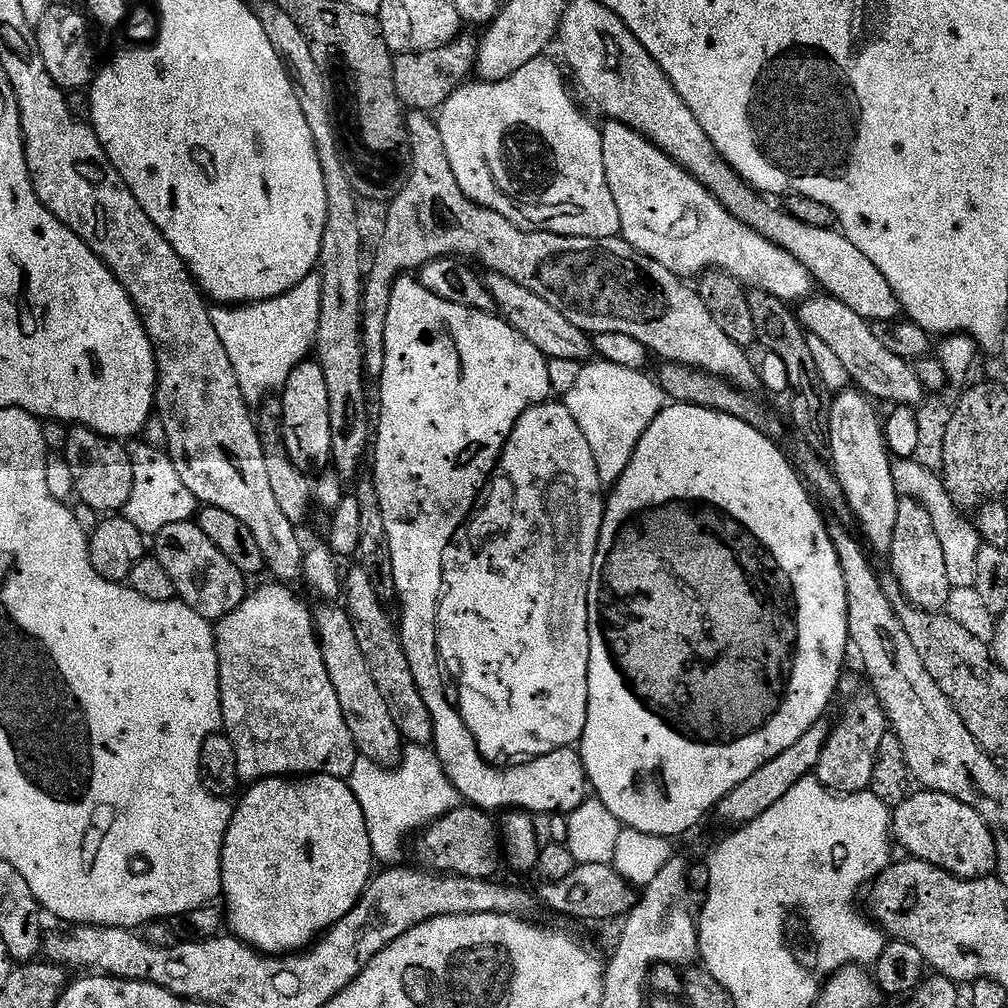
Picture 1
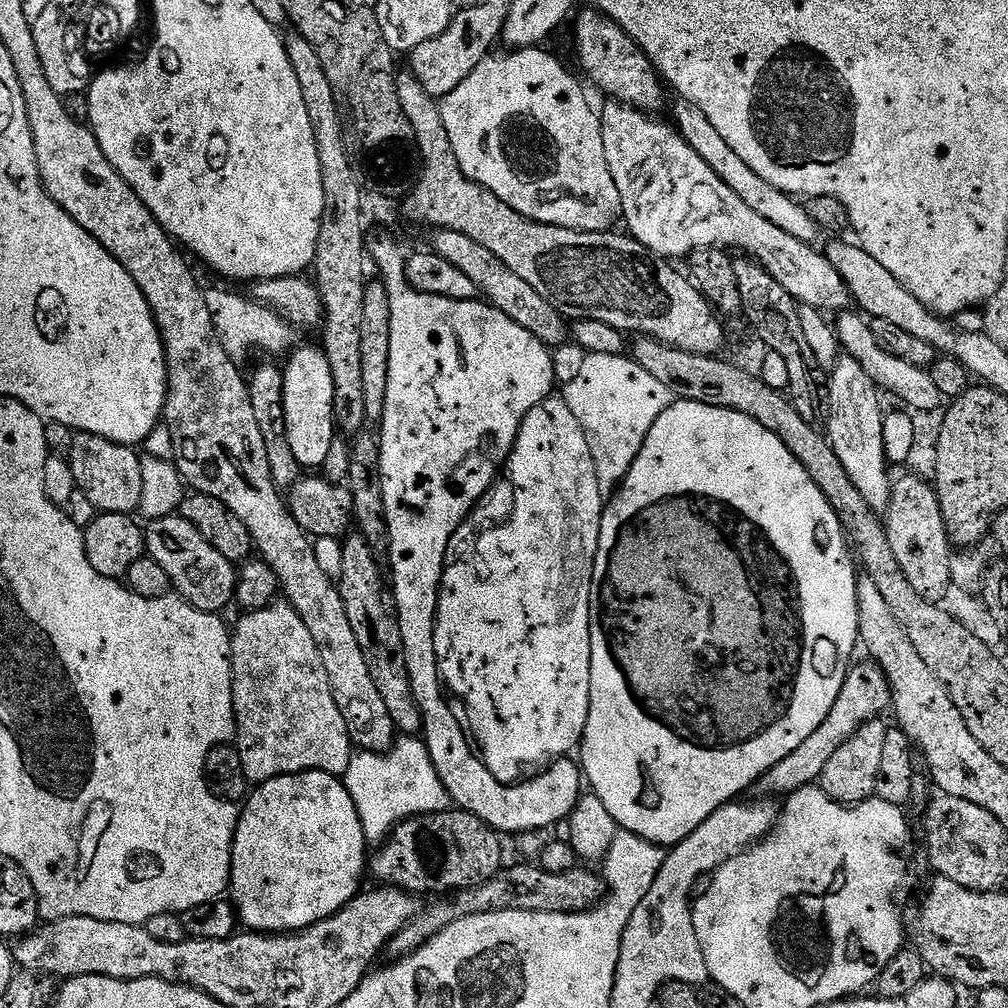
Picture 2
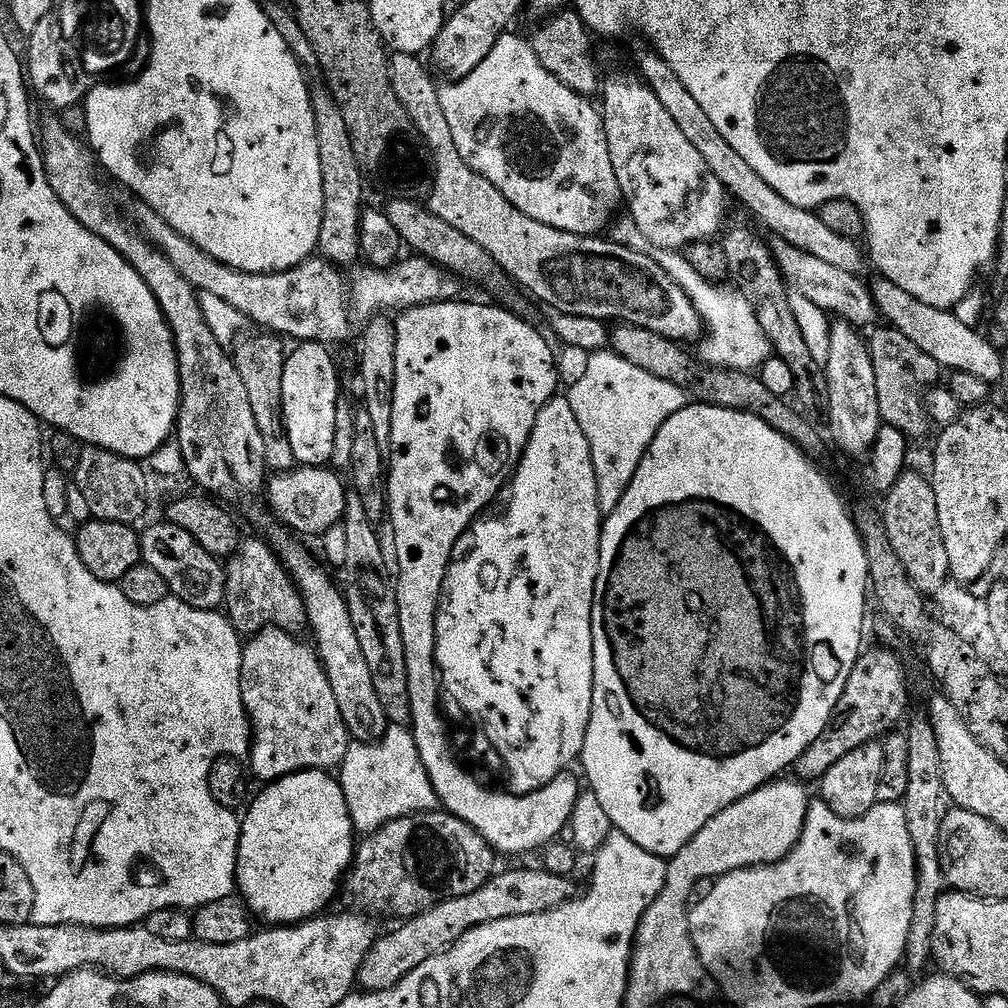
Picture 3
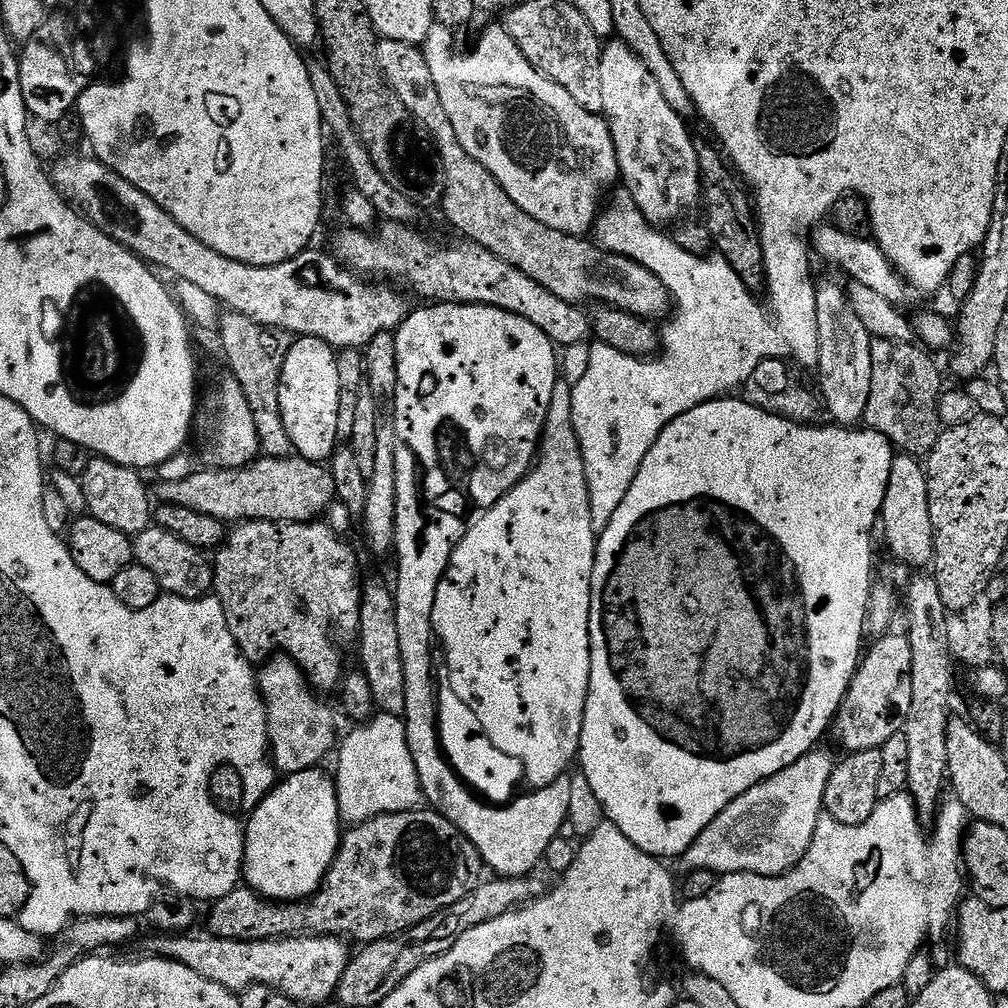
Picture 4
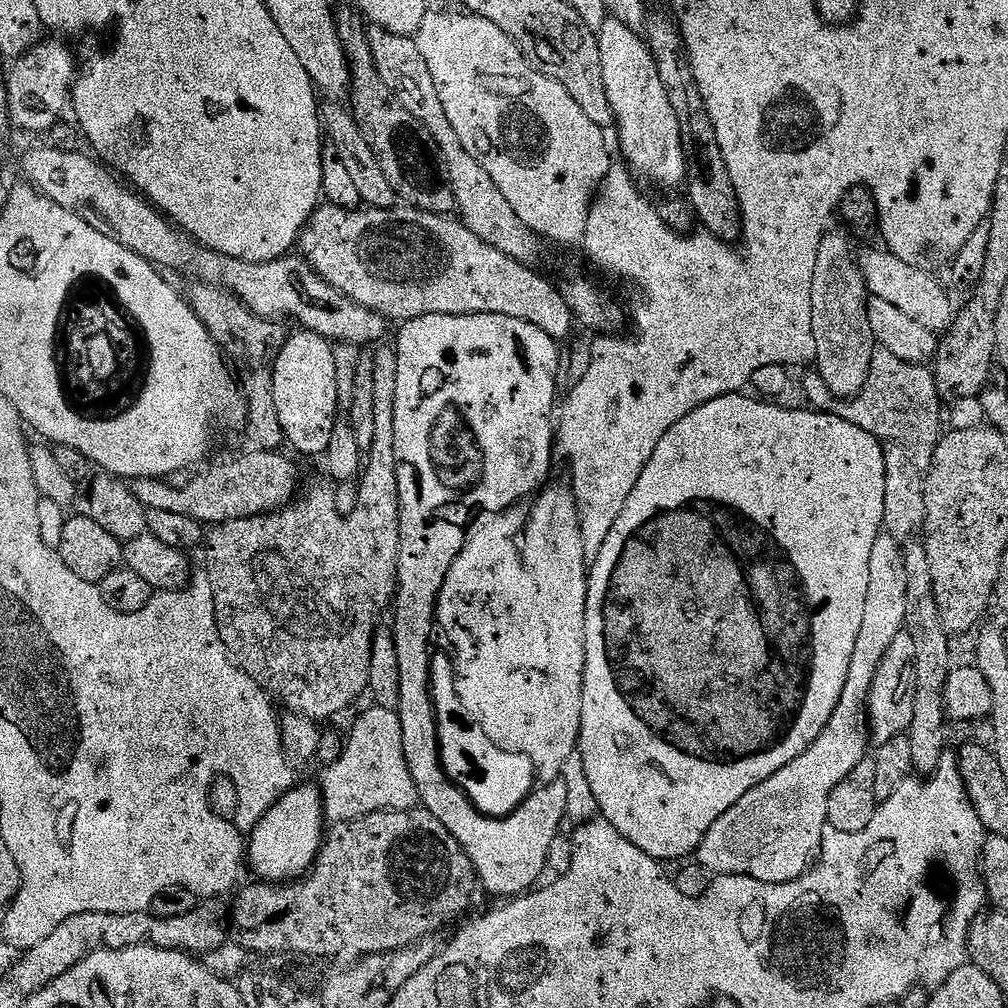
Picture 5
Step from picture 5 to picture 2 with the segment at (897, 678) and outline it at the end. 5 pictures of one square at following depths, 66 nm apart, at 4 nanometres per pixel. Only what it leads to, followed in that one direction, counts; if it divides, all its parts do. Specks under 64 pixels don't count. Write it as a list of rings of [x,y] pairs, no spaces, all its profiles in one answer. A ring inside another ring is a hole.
[[[864,658],[861,664],[853,663],[834,706],[830,706],[830,714],[826,714],[826,722],[822,722],[822,726],[818,726],[818,730],[814,730],[814,734],[794,750],[794,754],[786,754],[778,766],[770,766],[770,770],[756,781],[755,791],[760,791],[764,798],[787,798],[807,784],[816,784],[822,770],[826,770],[826,762],[830,762],[831,755],[842,746],[842,742],[846,742],[846,738],[853,736],[866,722],[883,717],[883,712],[887,713],[891,707],[892,691],[881,668],[871,658]]]

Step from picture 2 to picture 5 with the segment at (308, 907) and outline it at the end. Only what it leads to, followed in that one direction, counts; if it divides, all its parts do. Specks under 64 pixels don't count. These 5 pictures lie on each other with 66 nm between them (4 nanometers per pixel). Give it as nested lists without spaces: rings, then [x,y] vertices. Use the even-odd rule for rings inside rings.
[[[297,783],[296,787],[289,788],[274,807],[264,815],[262,822],[250,833],[246,844],[246,860],[257,872],[259,879],[264,882],[295,882],[310,871],[320,855],[320,846],[326,835],[326,817],[324,815],[324,798],[319,787],[312,784]]]

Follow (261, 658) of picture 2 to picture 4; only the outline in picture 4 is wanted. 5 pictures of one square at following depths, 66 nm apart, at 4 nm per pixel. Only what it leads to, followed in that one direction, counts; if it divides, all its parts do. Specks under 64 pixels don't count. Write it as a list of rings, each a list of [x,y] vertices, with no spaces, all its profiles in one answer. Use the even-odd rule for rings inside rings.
[[[276,654],[258,672],[260,698],[268,715],[268,746],[277,773],[291,774],[321,767],[336,748],[336,720],[323,704],[304,671],[289,656]]]

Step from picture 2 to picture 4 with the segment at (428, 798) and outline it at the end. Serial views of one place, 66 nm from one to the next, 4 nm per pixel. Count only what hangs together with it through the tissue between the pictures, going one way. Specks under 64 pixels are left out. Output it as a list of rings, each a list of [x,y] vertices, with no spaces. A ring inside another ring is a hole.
[[[385,712],[373,715],[370,722],[360,728],[360,792],[348,788],[348,780],[337,775],[336,793],[340,818],[345,825],[372,820],[375,816],[385,816],[391,812],[411,812],[422,804],[420,775],[414,766],[414,754],[410,754],[408,731],[403,719]]]

